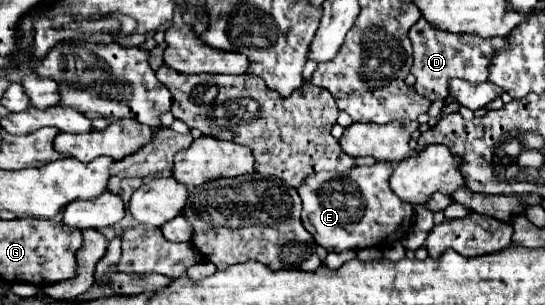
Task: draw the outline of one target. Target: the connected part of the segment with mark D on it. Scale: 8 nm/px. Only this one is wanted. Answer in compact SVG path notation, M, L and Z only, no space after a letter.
M421 18L411 30L409 40L413 44L413 66L415 74L415 90L417 94L429 100L443 100L449 94L449 82L460 78L469 82L484 82L489 76L489 62L493 56L509 46L507 38L477 38L475 34L449 34L445 30L435 28L425 18Z

